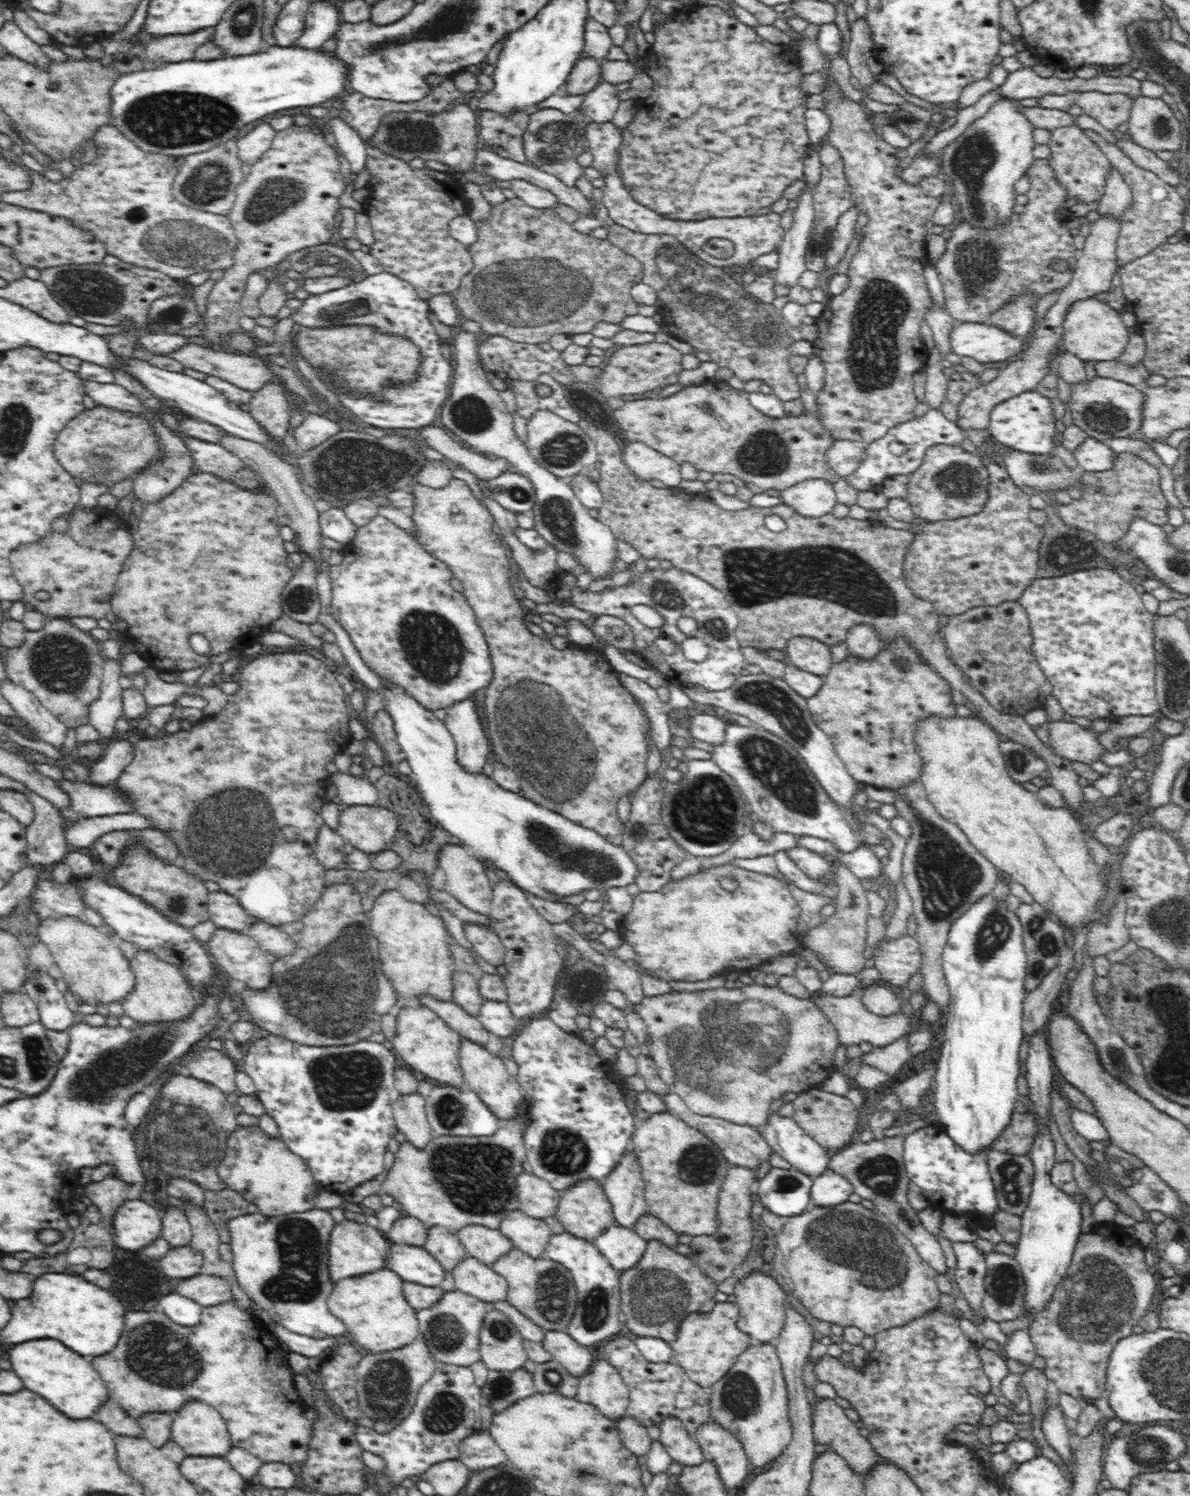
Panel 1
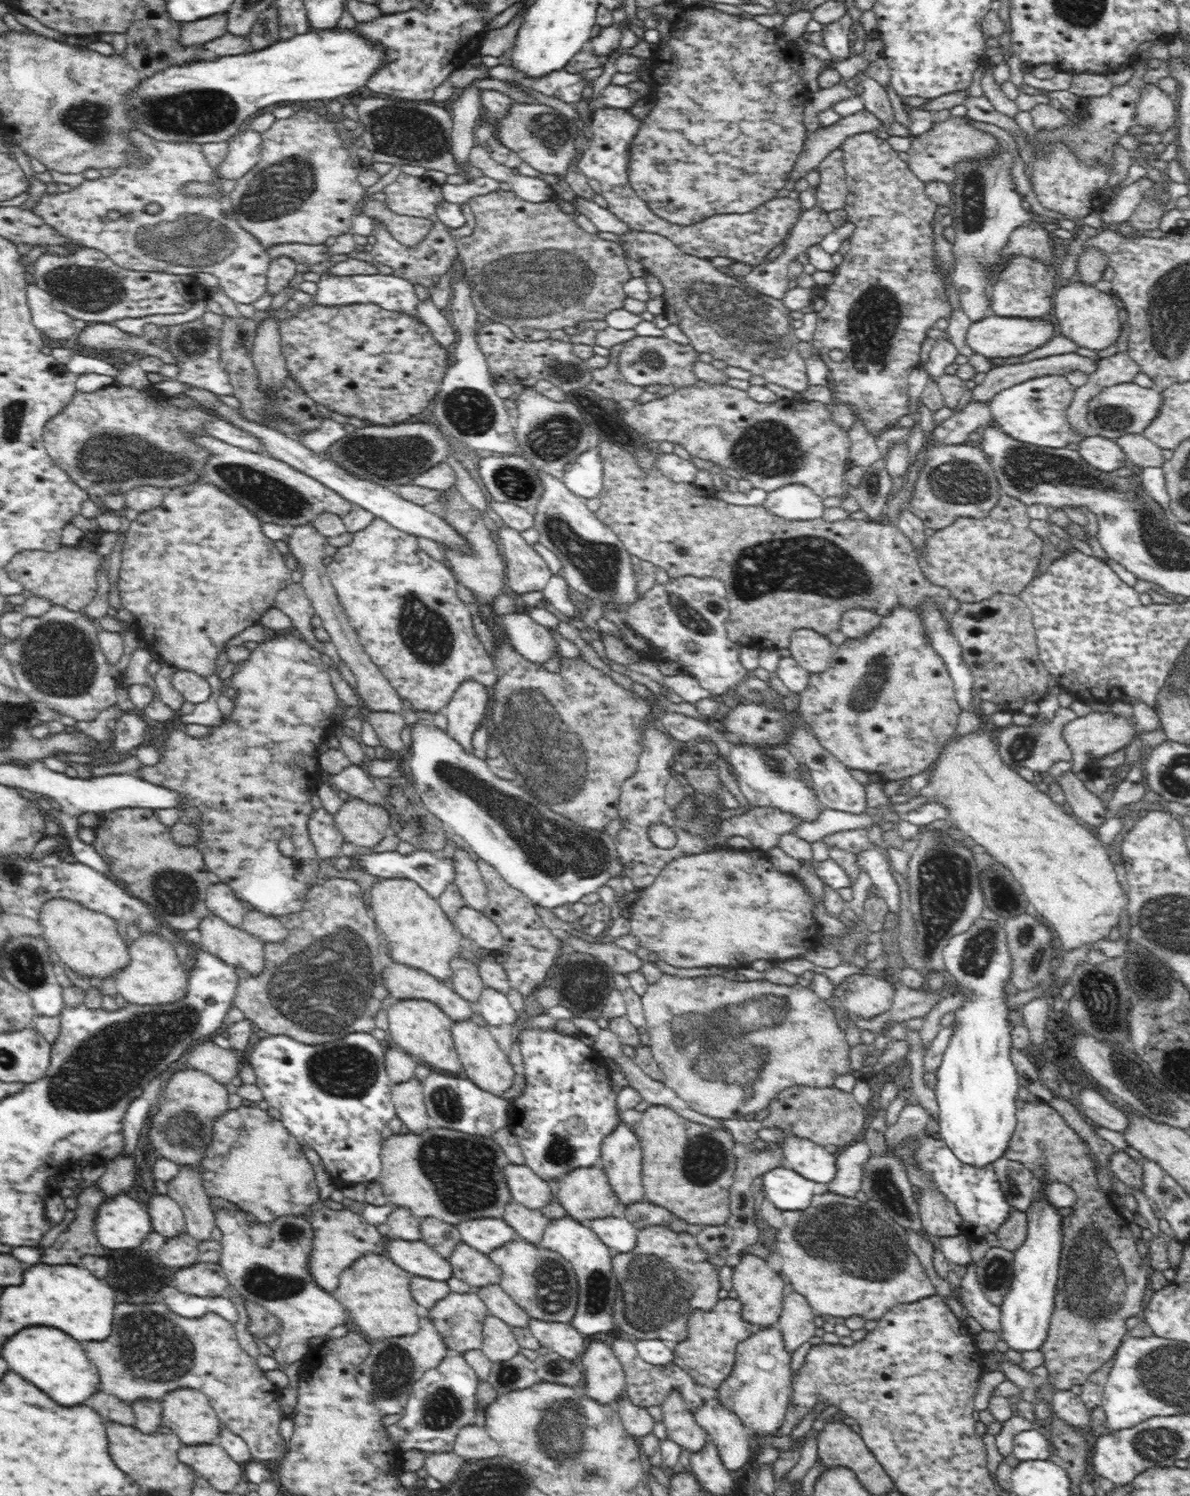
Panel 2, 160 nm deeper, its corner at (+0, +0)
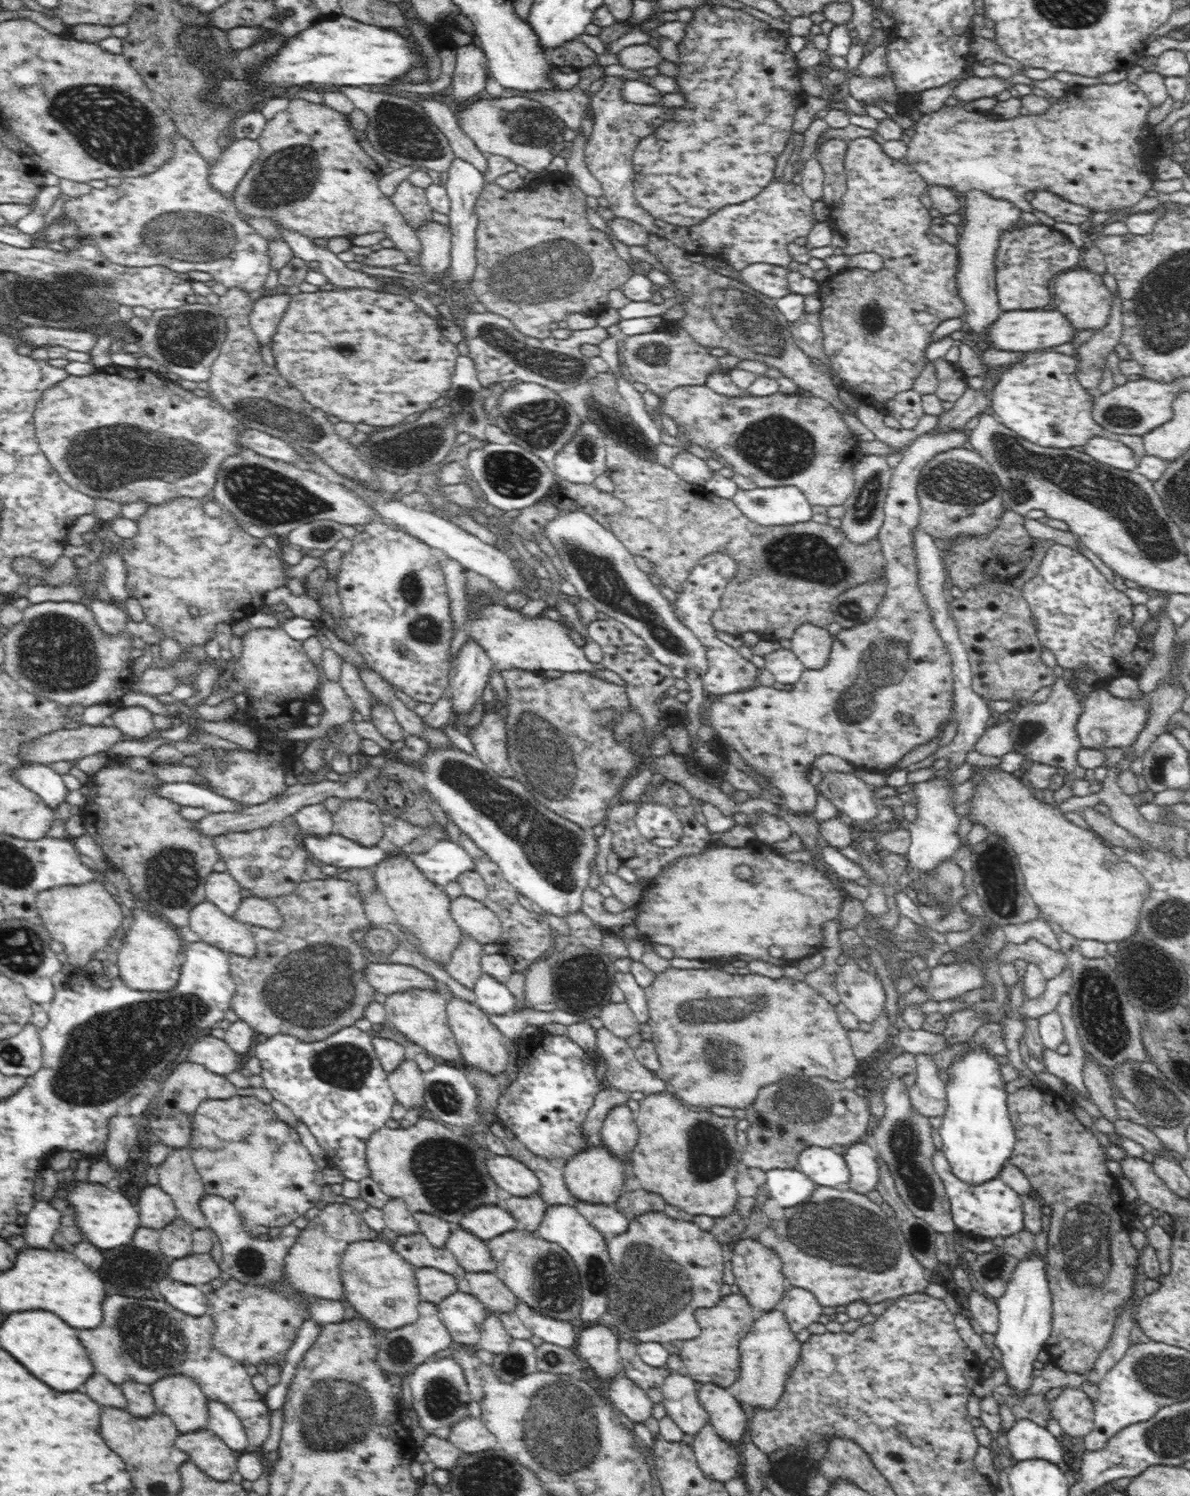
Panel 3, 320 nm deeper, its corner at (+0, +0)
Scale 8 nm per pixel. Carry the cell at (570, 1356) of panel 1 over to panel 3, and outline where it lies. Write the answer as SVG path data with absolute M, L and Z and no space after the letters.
M517 1299L515 1313L520 1320L533 1332L534 1335L542 1339L544 1343L552 1343L558 1347L574 1348L576 1332L574 1326L569 1321L556 1320L525 1306Z

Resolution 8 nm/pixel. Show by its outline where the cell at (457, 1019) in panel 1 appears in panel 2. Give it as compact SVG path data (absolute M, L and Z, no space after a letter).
M394 964L382 972L384 986L399 1000L426 1000L436 1004L453 1022L472 1020L471 1004L461 998L448 984L438 983L430 975L415 968Z

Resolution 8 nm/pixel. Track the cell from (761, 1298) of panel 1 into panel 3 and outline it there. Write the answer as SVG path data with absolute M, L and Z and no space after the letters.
M739 1239L732 1249L732 1270L735 1283L740 1288L740 1294L748 1299L749 1306L761 1308L768 1312L778 1308L779 1300L783 1298L784 1279L781 1259L777 1256L775 1249L770 1249L761 1244L758 1239Z

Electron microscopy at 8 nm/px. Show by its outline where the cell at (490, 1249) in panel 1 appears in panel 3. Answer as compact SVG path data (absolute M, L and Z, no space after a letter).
M482 1206L464 1215L458 1226L468 1231L468 1234L476 1235L476 1238L487 1242L495 1236L504 1235L508 1231L519 1228L520 1224L504 1208Z

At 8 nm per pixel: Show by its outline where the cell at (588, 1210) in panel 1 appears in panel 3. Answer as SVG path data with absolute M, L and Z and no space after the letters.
M599 1139L591 1146L591 1150L582 1152L579 1156L574 1156L570 1162L566 1163L562 1171L565 1186L568 1187L569 1194L573 1199L584 1202L584 1204L608 1206L615 1204L622 1194L624 1174L627 1169L629 1167L624 1166L624 1161L618 1159L616 1155L612 1155L610 1149L606 1149Z

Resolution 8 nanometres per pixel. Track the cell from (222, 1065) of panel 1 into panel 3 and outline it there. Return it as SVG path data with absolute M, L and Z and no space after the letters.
M209 1033L199 1038L188 1052L190 1062L205 1066L210 1072L226 1076L234 1070L239 1070L241 1062L238 1061L238 1053L223 1040L218 1040Z

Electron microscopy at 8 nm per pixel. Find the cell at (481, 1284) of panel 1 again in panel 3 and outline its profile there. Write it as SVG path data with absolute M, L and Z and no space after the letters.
M460 1226L451 1230L445 1247L453 1254L463 1272L480 1274L494 1273L497 1270L496 1262L486 1242L476 1238L476 1235L468 1234L468 1231Z

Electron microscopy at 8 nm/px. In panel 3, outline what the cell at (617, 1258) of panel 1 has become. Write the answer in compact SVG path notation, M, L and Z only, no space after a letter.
M575 1199L574 1203L577 1211L583 1213L584 1218L587 1218L590 1224L607 1239L626 1234L629 1220L614 1204L608 1206L584 1204Z

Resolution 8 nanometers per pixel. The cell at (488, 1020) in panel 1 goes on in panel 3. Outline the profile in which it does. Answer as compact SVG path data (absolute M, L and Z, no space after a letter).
M484 973L478 978L473 992L477 1006L488 1016L508 1014L518 1001L505 984Z

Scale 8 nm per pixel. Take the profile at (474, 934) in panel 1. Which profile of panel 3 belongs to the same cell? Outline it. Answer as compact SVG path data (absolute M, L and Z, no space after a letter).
M462 894L451 900L450 910L453 919L464 932L464 935L476 939L481 945L495 943L501 937L501 920L483 902L470 899Z

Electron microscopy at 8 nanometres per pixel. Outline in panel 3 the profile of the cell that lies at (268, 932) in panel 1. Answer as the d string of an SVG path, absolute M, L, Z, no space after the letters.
M244 897L233 917L242 923L268 927L274 931L284 926L278 905L266 899Z

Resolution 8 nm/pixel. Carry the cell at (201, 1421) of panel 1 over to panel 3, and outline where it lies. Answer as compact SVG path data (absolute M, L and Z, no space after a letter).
M168 1375L150 1385L156 1412L168 1415L179 1434L190 1434L208 1426L207 1396L200 1385L184 1375Z

